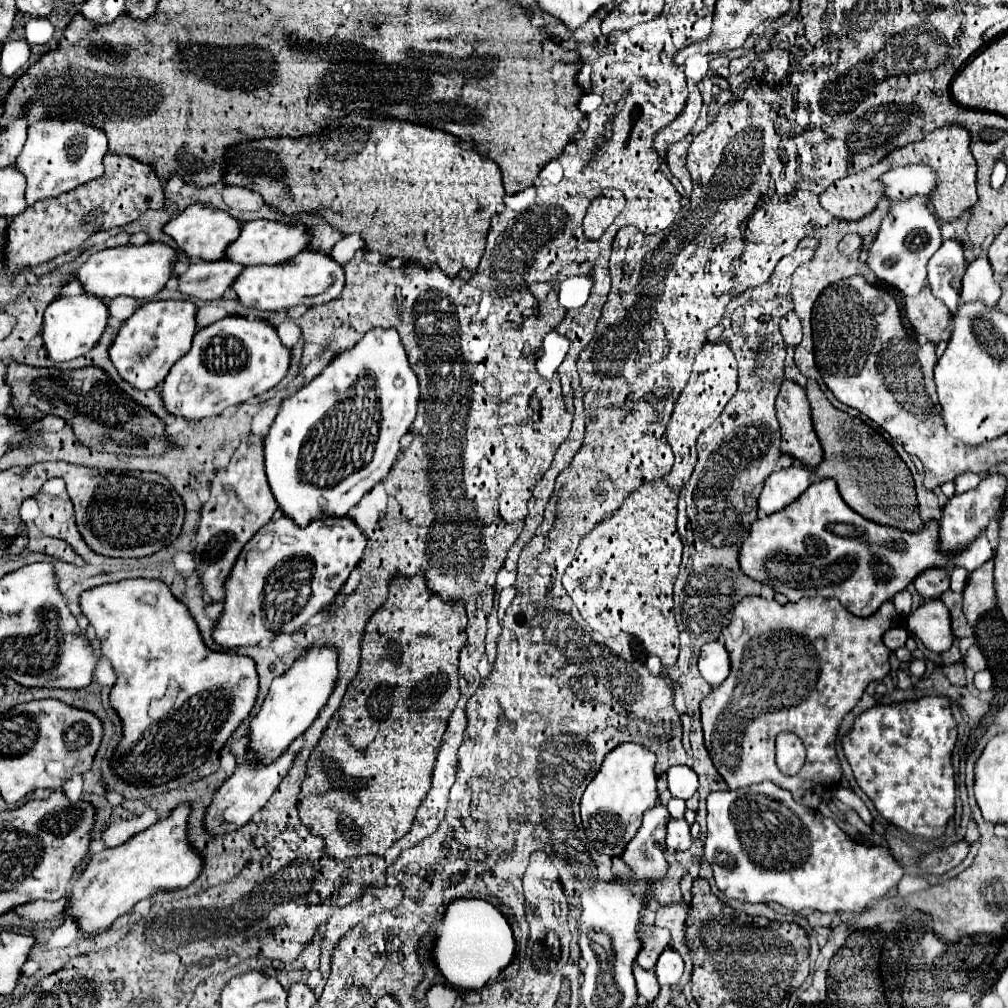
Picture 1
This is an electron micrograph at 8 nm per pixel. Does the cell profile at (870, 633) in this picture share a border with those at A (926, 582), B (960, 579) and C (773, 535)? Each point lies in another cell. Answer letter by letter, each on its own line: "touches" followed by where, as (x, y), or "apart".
A: apart
B: apart
C: touches (841, 604)

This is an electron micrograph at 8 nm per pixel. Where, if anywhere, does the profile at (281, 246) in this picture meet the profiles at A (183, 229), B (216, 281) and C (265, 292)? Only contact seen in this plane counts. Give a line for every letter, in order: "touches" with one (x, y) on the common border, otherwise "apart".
A: touches (234, 240)
B: touches (234, 261)
C: touches (276, 263)

